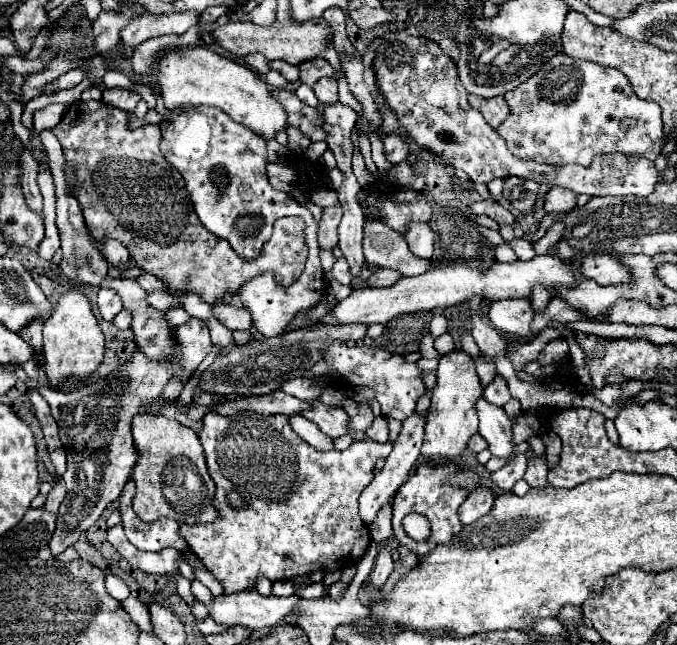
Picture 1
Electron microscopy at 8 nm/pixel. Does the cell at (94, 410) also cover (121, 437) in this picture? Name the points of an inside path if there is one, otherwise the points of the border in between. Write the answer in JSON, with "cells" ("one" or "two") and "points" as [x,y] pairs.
{"cells":"one","points":[[111,427]]}

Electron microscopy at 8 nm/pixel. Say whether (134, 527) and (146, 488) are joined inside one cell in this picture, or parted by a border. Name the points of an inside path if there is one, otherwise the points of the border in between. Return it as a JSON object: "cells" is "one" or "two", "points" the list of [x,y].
{"cells":"two","points":[[131,478],[136,487],[132,506],[139,519],[149,524],[161,518],[171,518],[180,524]]}

